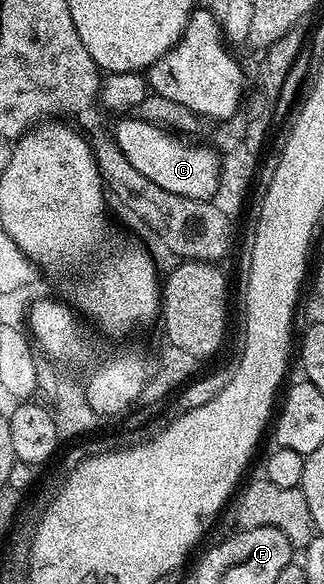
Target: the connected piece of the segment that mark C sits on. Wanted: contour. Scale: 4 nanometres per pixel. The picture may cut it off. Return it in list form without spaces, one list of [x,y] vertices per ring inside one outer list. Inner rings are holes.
[[[123,118],[113,135],[117,146],[121,146],[121,154],[129,158],[129,166],[133,170],[141,170],[149,182],[157,182],[161,190],[169,190],[169,194],[181,194],[185,198],[214,201],[215,191],[221,188],[219,157],[210,147],[198,148],[195,144],[186,144],[183,138],[166,129],[153,126],[138,118]]]

